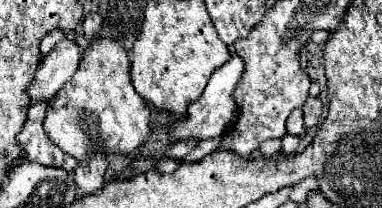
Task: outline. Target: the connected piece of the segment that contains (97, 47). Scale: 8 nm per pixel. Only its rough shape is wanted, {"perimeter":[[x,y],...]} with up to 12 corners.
{"perimeter":[[93,41],[53,97],[47,137],[77,161],[137,151],[149,107],[127,51]]}

